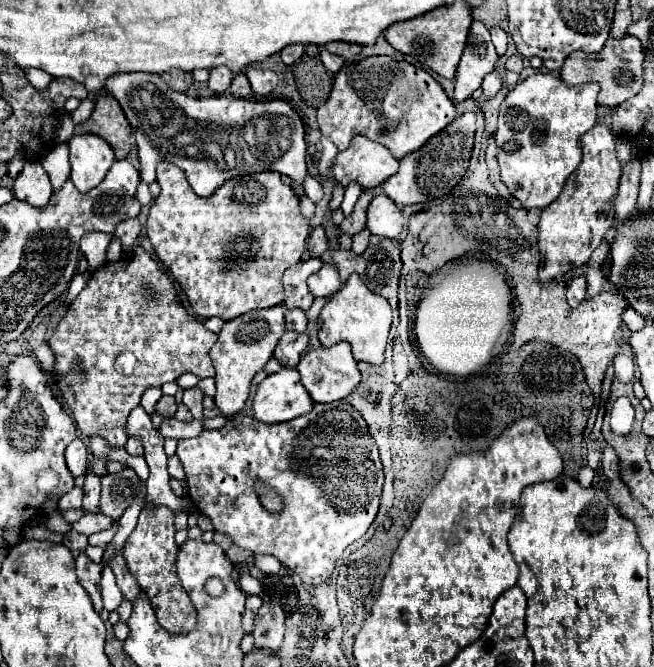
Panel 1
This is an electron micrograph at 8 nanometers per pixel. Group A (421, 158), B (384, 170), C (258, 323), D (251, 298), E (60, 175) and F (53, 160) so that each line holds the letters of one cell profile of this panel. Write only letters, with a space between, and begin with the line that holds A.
A
B
C
D
E F

